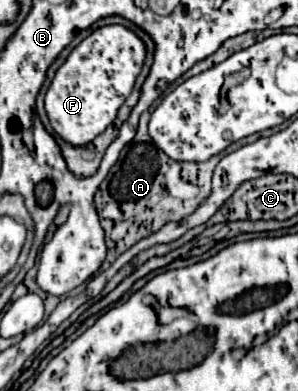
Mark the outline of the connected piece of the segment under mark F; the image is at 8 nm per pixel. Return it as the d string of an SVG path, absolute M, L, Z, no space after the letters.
M108 25L88 35L56 71L46 93L46 113L54 131L72 145L86 145L114 119L144 65L144 43L122 25Z

